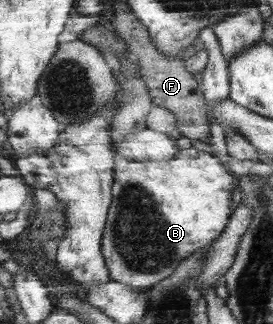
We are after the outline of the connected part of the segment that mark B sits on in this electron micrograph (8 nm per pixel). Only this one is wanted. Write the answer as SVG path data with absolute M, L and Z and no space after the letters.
M180 149L171 161L131 161L117 153L114 171L114 200L110 207L102 250L111 280L133 290L147 291L173 276L184 260L200 249L211 246L226 231L235 210L234 190L240 179L229 172L214 154L195 149Z

